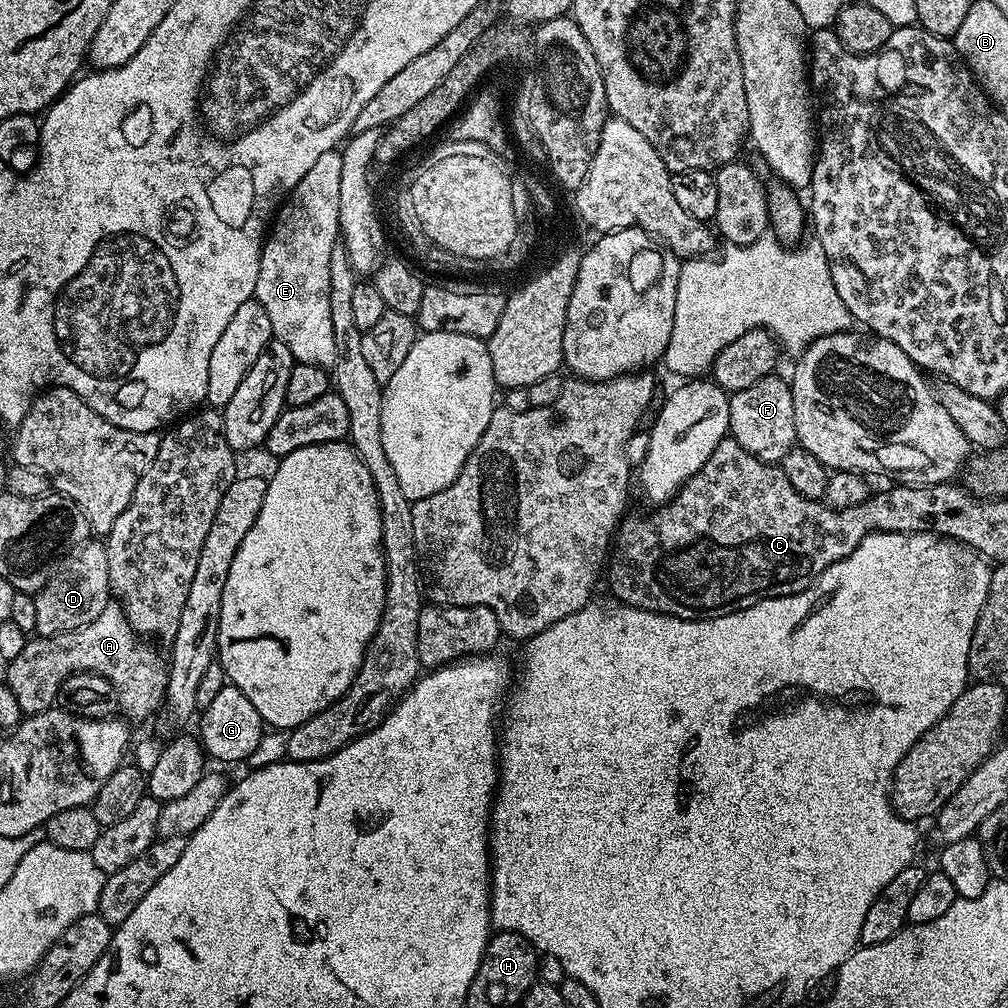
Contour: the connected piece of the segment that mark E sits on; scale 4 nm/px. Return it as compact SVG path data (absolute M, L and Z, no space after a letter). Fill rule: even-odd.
M340 152L318 154L318 162L310 166L306 178L279 205L260 250L254 297L270 317L273 337L290 346L296 363L329 370L336 357L334 326L330 322L330 256L340 240L338 181L341 178Z

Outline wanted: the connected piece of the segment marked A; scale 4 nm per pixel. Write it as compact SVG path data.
M109 602L106 610L94 618L86 626L78 630L70 630L66 634L57 636L36 636L29 639L28 645L18 654L18 658L7 661L8 677L6 683L10 690L14 690L14 698L18 698L18 706L26 714L47 712L56 704L56 691L70 678L79 672L93 672L105 676L112 683L118 697L118 708L129 721L144 720L159 704L165 703L164 690L168 686L168 665L163 655L159 656L151 643L137 637L136 631L130 626L124 609L119 603Z

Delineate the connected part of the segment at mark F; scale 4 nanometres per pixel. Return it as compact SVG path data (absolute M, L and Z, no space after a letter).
M769 374L759 379L754 386L729 395L729 435L754 458L767 464L779 465L788 456L788 451L797 447L797 423L794 422L794 400L791 383Z

